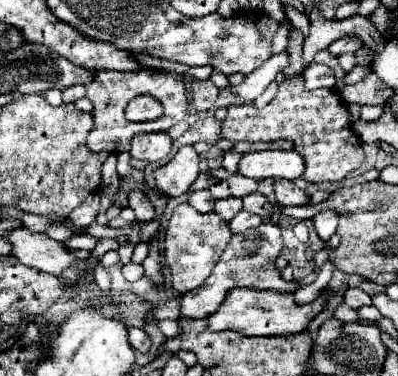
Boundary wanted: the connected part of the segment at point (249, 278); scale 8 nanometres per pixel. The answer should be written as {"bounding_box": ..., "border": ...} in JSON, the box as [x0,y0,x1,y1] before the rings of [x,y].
{"bounding_box":[180,224,296,318],"border":[[[260,224],[252,230],[246,230],[244,234],[234,234],[228,248],[224,250],[220,262],[214,266],[212,274],[206,278],[206,282],[200,288],[194,288],[182,296],[180,304],[180,318],[204,318],[208,312],[214,312],[220,302],[224,300],[226,292],[234,286],[254,286],[254,288],[274,288],[280,292],[294,292],[296,283],[280,278],[280,272],[274,268],[274,262],[278,258],[278,252],[282,248],[282,236],[280,226],[276,224]]]}

